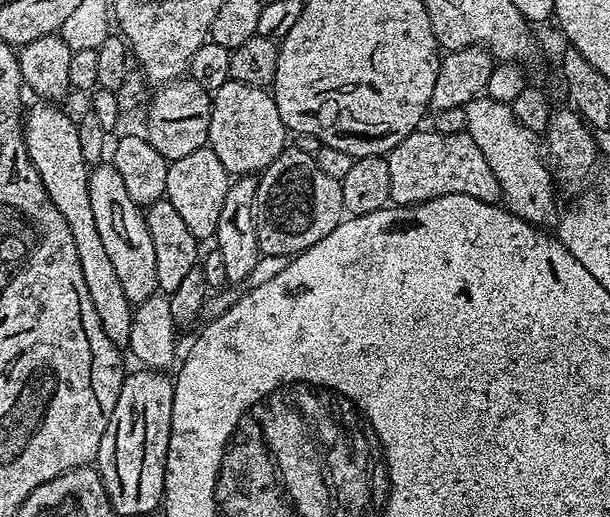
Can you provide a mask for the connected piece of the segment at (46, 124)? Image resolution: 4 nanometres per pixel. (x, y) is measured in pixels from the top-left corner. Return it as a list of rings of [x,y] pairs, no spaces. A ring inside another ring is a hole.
[[[33,102],[37,104],[28,105],[23,116],[23,131],[25,134],[25,145],[29,151],[31,162],[35,170],[39,170],[39,178],[51,198],[55,202],[55,210],[63,214],[63,222],[71,226],[71,238],[75,238],[75,251],[79,253],[79,266],[83,269],[83,282],[87,282],[87,290],[91,294],[91,302],[95,305],[95,314],[99,314],[99,322],[103,326],[103,332],[116,348],[125,350],[129,347],[131,338],[131,318],[135,305],[129,301],[123,285],[119,283],[119,277],[111,263],[111,257],[103,246],[99,230],[95,227],[95,214],[91,211],[91,190],[89,189],[90,165],[86,164],[83,158],[83,149],[79,147],[79,130],[77,120],[69,117],[63,109],[57,108],[53,102]]]

